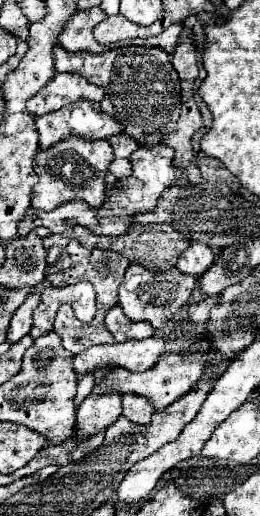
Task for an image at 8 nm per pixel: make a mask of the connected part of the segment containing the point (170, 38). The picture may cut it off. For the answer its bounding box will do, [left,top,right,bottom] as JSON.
[146,24,182,54]

